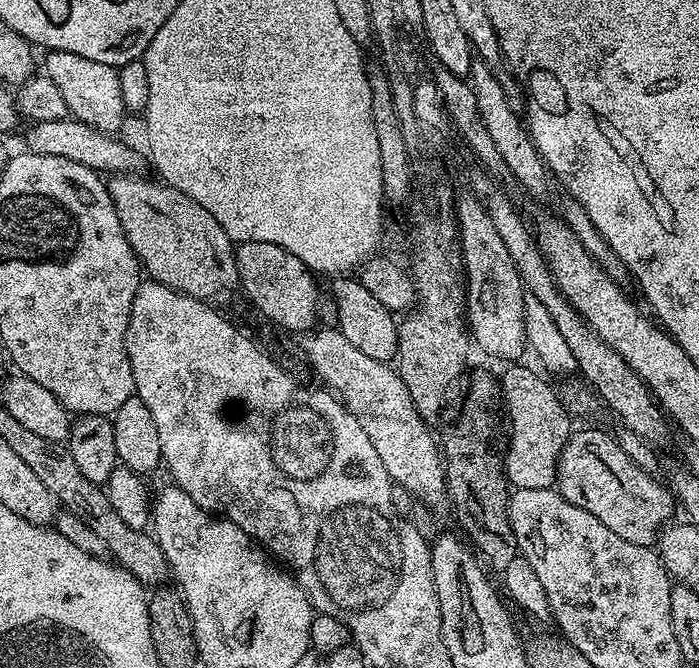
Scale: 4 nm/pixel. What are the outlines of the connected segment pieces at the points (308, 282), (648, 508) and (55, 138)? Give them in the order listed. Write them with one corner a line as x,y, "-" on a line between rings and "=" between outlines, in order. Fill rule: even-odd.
242,242
235,245
234,251
240,279
239,291
248,295
249,302
270,323
295,334
303,334
317,327
317,277
304,265
302,258
294,258
290,250
282,250
282,246
274,246
271,242
=
584,428
581,432
579,429
573,431
572,435
568,437
568,441
562,450
560,461
556,467
555,487
558,489
560,495
566,498
566,502
586,509
590,514
594,514
594,518
598,518
598,522
602,522
602,526
607,526
609,530
614,530
614,534
618,534
618,538
626,538
626,542
634,542
638,546
655,545
662,529
673,519
672,511
675,513
678,508
676,500
673,499
673,495
668,489
668,485
661,482
656,476
648,474
646,470
642,470
642,466
636,466
629,456
626,455
626,450
622,450
622,446
618,446
615,435
611,431
609,433
603,432
600,428
=
65,118
54,122
37,120
29,123
27,127
28,133
24,136
23,147
34,154
53,156
54,158
70,158
101,174
136,174
141,171
139,168
146,164
143,155
140,157
130,145
116,140
120,138
107,132
99,132
96,128
75,118

